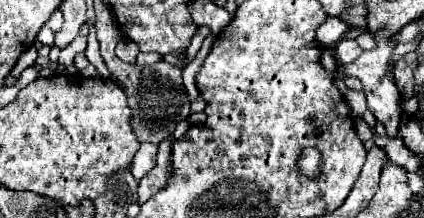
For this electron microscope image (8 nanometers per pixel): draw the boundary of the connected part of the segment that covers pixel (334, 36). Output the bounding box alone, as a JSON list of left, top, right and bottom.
[317,18,345,46]

